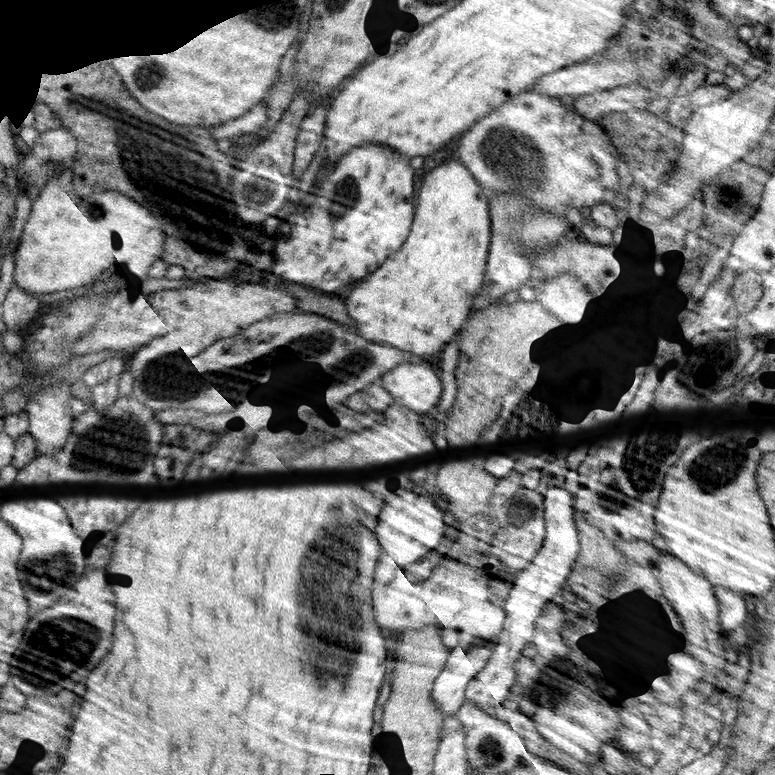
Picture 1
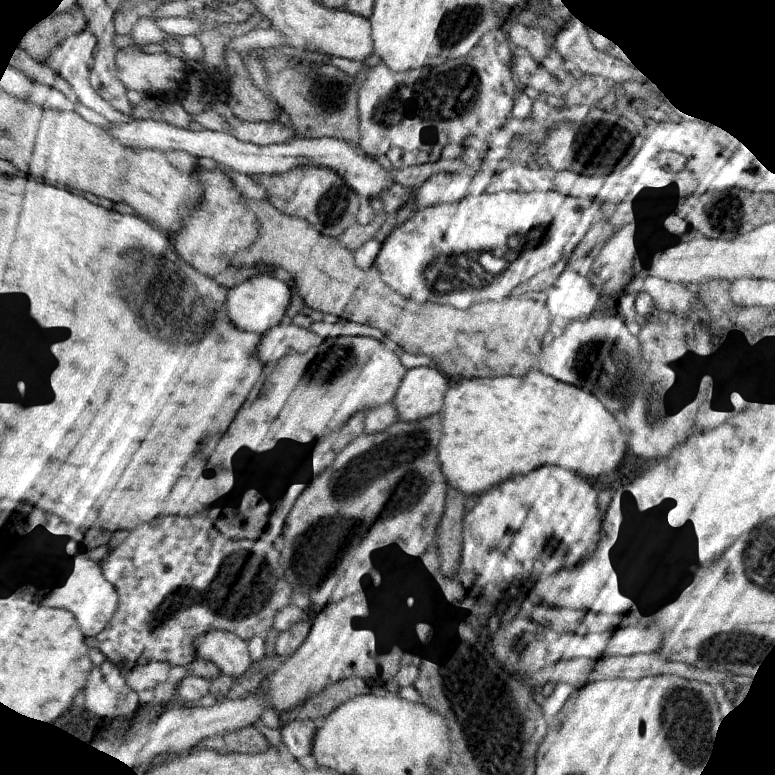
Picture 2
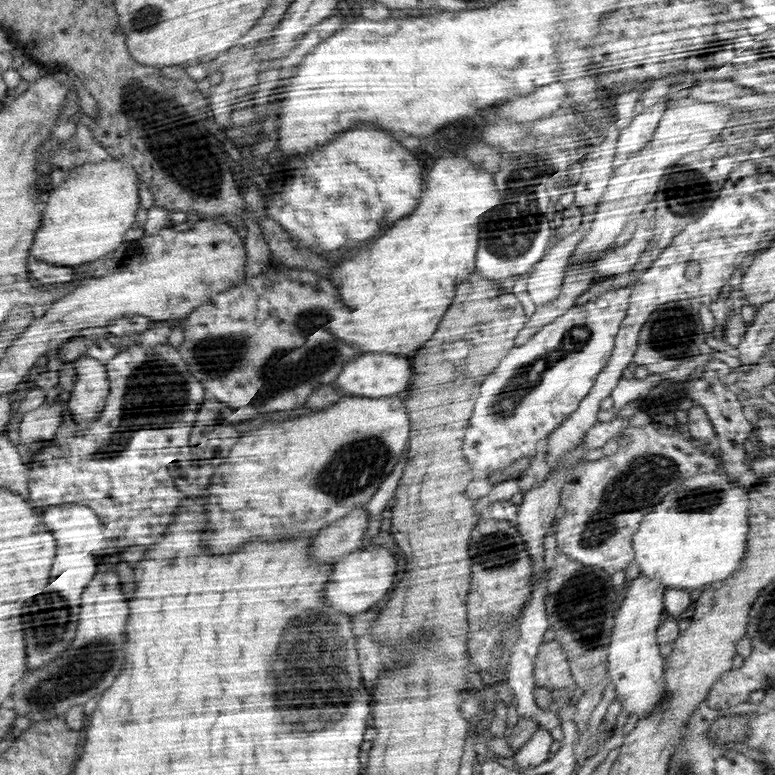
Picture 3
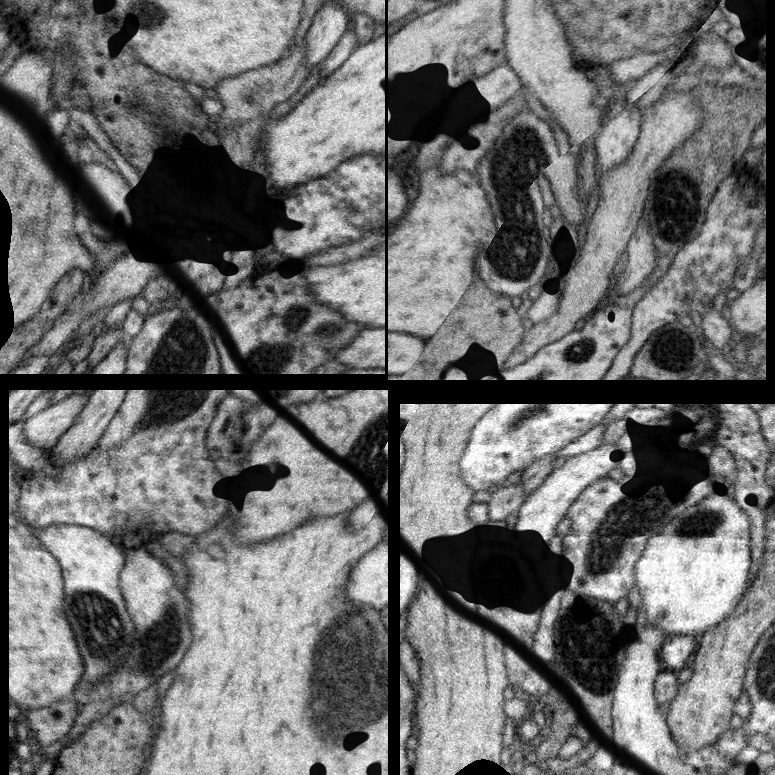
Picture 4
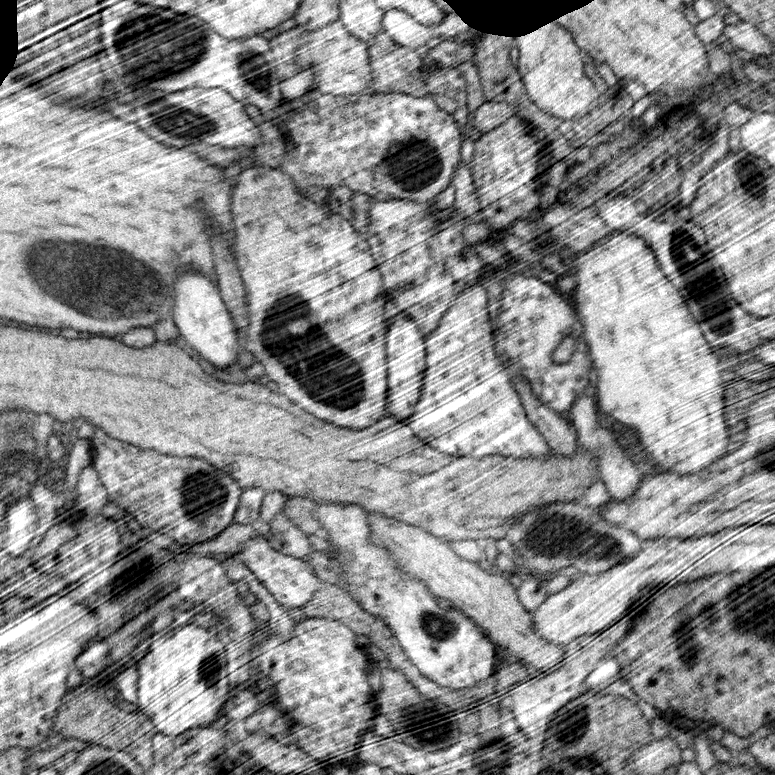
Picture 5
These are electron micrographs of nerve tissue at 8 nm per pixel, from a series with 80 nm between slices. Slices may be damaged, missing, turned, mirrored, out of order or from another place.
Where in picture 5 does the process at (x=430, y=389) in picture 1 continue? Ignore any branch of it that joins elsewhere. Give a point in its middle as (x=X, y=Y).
(x=405, y=354)

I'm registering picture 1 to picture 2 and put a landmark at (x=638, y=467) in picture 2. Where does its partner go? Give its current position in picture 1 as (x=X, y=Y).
(x=449, y=145)

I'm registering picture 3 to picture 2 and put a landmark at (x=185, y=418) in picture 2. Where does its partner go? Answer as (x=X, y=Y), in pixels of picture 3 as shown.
(x=239, y=572)

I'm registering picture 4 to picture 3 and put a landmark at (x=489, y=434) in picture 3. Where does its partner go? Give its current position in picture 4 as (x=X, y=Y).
(x=482, y=460)

